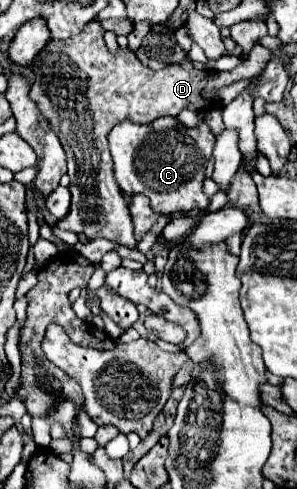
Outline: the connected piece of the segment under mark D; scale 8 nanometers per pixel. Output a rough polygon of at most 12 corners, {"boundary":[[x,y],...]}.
{"boundary":[[92,20],[32,62],[30,98],[68,160],[56,226],[136,248],[106,140],[120,122],[208,112],[260,74],[150,72]]}

